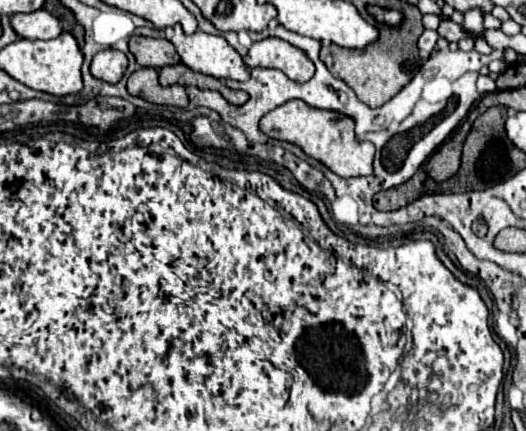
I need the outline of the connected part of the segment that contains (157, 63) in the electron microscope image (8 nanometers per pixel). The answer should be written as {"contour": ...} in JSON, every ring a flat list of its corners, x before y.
{"contour":[[130,37,130,51,134,53,138,65,162,69,166,65,180,63,180,55,168,39,152,37]]}

